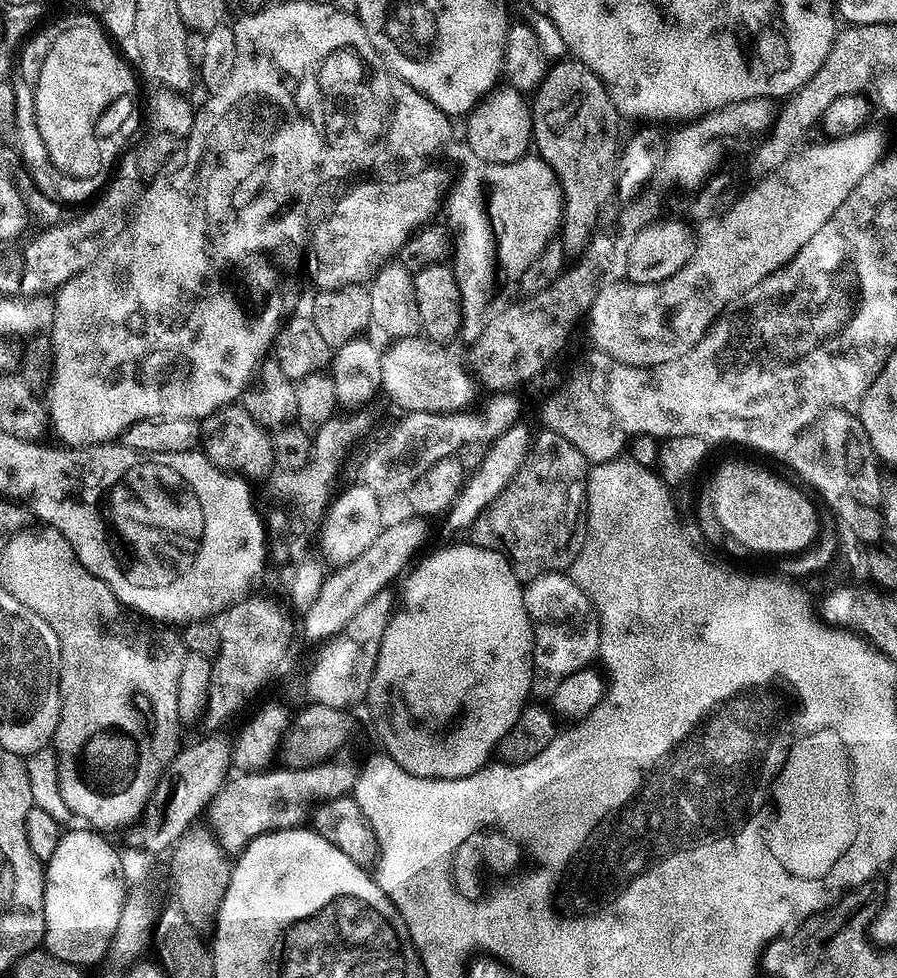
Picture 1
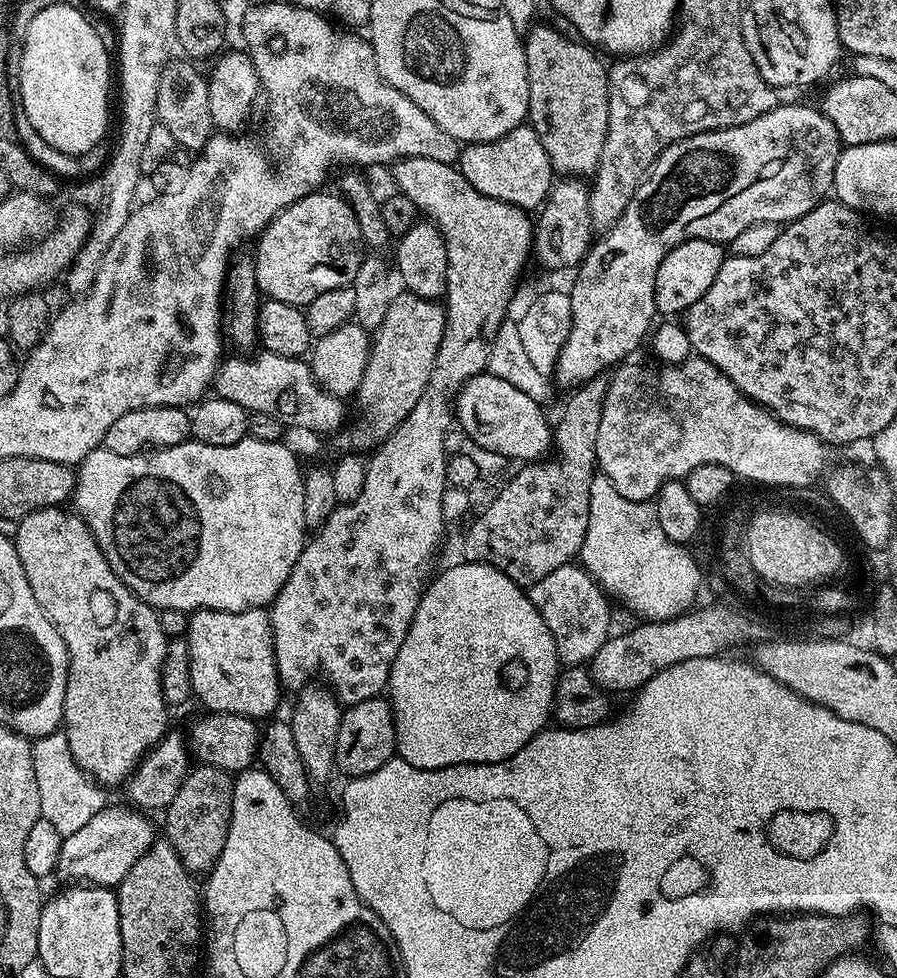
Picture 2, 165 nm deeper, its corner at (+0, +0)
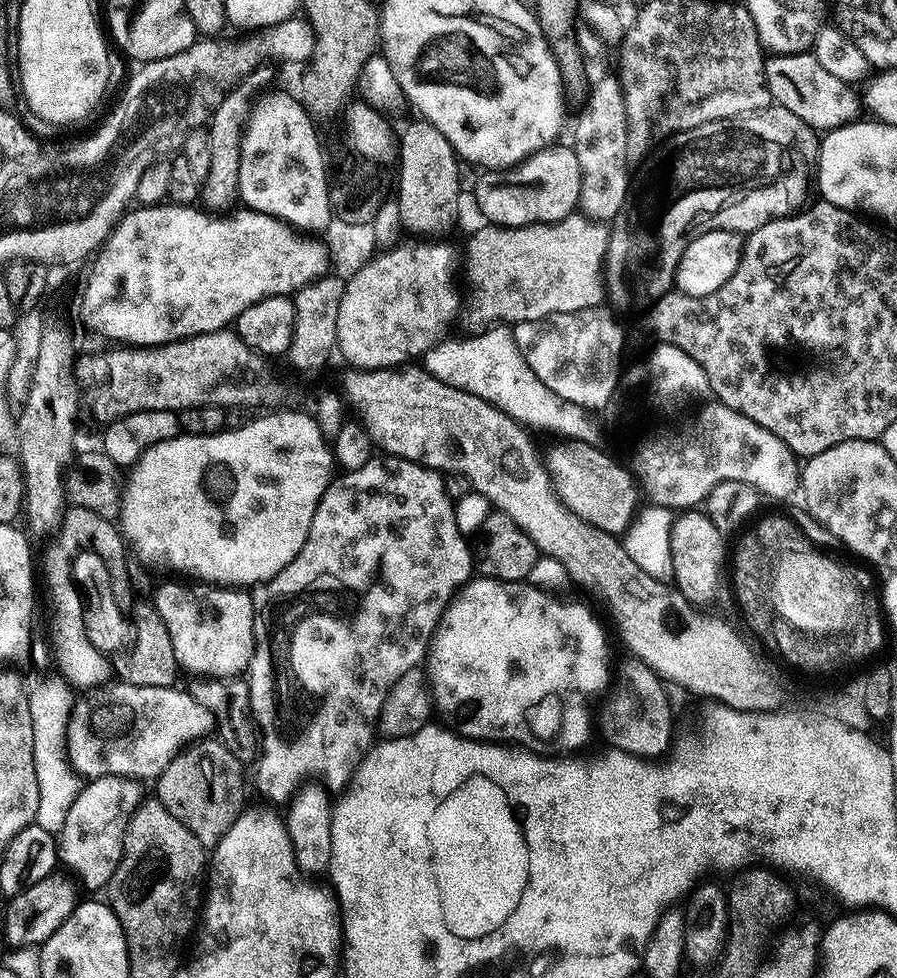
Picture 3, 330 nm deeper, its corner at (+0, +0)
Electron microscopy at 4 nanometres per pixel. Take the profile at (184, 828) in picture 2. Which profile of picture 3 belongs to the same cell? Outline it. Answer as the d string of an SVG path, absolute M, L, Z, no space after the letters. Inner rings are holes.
M205 738L197 743L189 745L184 751L179 752L162 770L162 774L154 781L155 799L160 801L194 838L206 850L215 848L234 826L234 822L240 817L246 807L244 801L244 770L245 765L240 763L227 745L216 738Z

